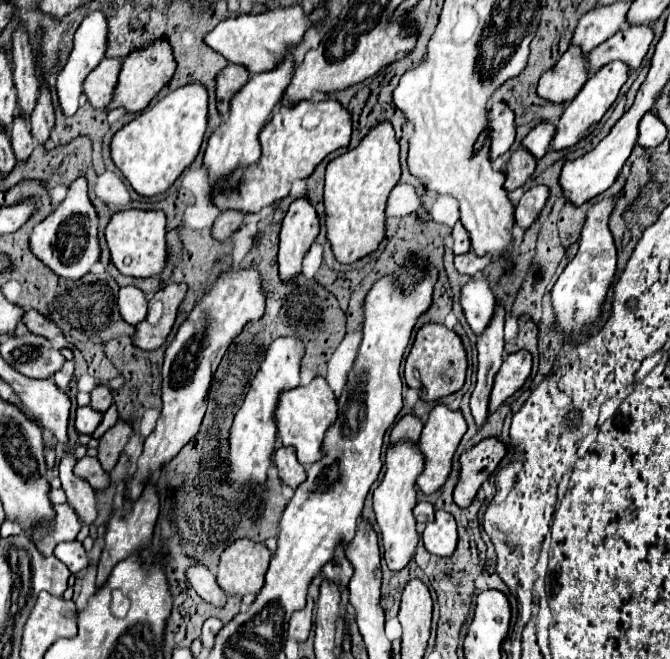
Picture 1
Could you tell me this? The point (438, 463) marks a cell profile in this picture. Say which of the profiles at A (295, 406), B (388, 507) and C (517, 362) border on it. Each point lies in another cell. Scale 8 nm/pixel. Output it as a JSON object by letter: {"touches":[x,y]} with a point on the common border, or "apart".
{"A":"apart","B":{"touches":[424,465]},"C":"apart"}

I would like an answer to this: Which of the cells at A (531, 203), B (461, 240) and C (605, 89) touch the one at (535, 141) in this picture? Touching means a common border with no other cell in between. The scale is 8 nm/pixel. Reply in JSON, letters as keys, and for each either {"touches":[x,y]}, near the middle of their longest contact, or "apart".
{"A":"apart","B":"apart","C":{"touches":[553,136]}}

